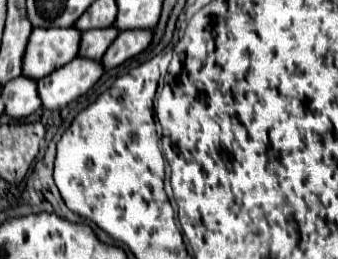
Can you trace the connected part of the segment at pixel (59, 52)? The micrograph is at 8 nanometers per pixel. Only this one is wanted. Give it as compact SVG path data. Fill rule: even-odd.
M76 27L34 29L24 53L24 75L42 79L78 57L82 31Z

